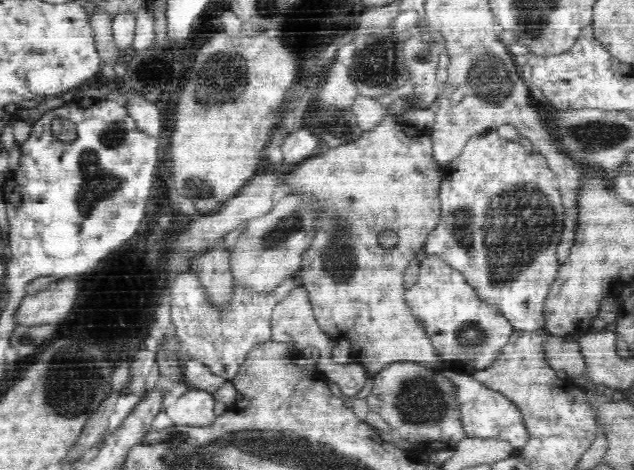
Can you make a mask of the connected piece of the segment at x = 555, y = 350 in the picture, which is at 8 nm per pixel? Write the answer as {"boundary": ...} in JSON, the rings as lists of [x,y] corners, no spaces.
{"boundary":[[[551,337],[546,344],[548,366],[566,377],[584,376],[586,363],[576,341],[565,341],[561,337]]]}

